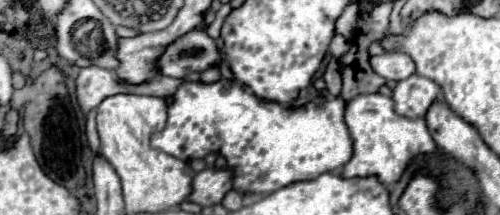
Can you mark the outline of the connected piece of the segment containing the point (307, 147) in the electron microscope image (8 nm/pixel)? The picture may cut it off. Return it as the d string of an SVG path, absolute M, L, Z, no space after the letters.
M186 82L174 94L166 128L152 136L152 146L180 160L218 152L234 170L236 192L272 194L288 184L342 170L352 156L352 140L342 118L344 106L346 100L336 96L326 104L310 102L302 108L288 108L262 102L238 82Z

